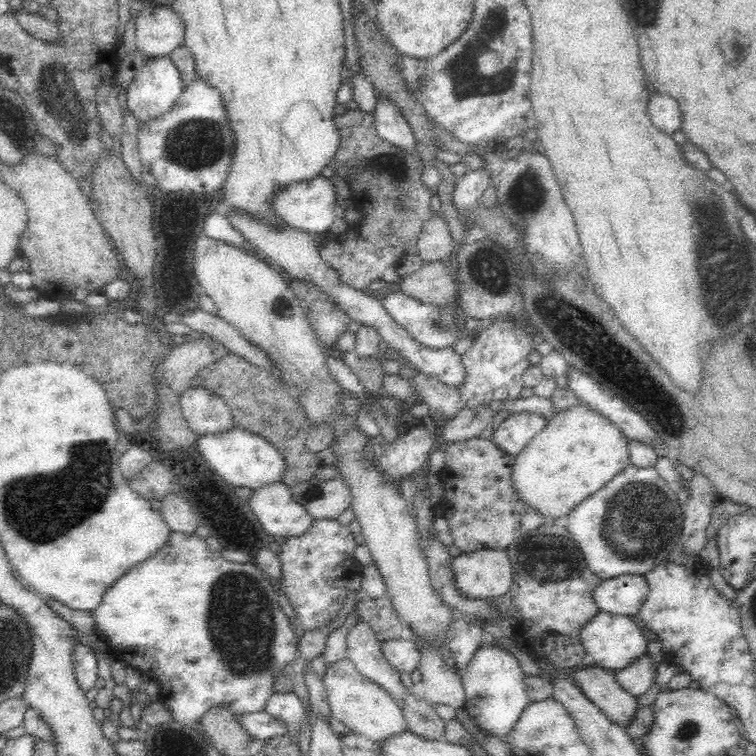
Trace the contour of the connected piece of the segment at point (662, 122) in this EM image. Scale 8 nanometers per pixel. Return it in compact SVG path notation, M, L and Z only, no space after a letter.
M651 96L648 110L653 125L663 133L671 135L682 128L682 111L678 101L672 96Z

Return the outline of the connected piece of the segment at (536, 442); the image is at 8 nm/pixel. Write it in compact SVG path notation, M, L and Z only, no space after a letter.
M577 400L565 409L553 407L551 417L544 428L534 436L533 440L517 454L514 464L514 486L522 493L522 497L538 509L546 517L559 519L563 523L568 514L579 502L600 490L606 482L620 474L631 465L630 442L622 429L610 418L590 407L584 401Z

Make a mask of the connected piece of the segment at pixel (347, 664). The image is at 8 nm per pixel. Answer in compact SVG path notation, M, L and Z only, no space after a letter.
M345 658L330 664L322 680L333 716L354 734L370 740L376 748L388 738L406 731L407 721L396 701L380 684L363 676L354 662Z

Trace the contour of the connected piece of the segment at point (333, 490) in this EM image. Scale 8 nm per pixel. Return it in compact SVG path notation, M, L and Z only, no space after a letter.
M340 476L327 480L312 477L290 487L296 501L309 510L315 519L336 519L353 501L353 490Z

